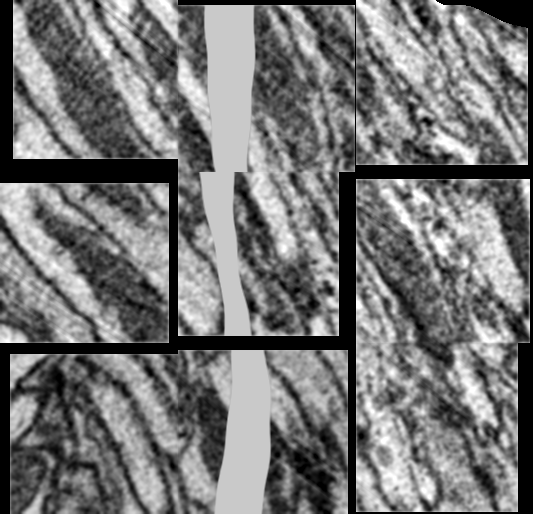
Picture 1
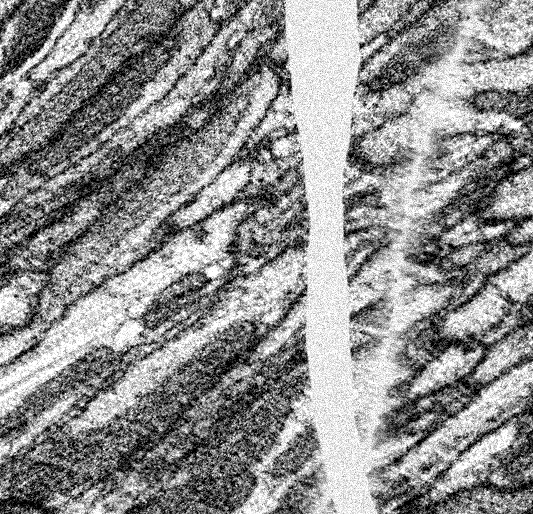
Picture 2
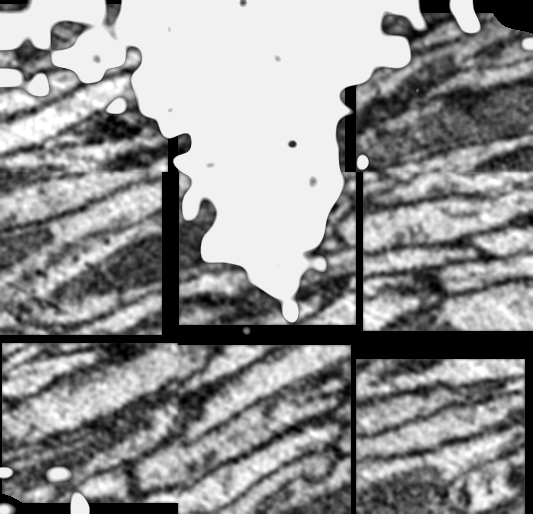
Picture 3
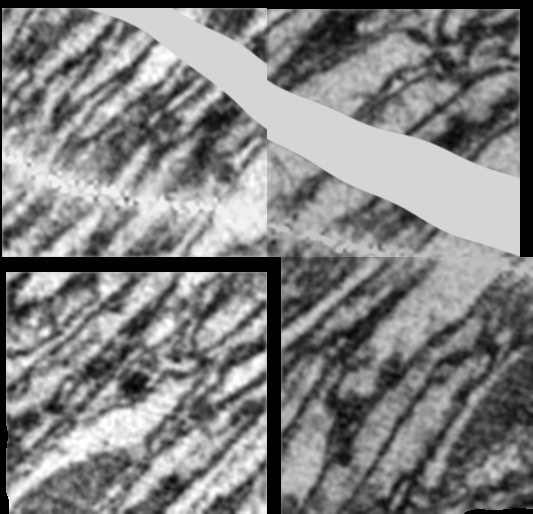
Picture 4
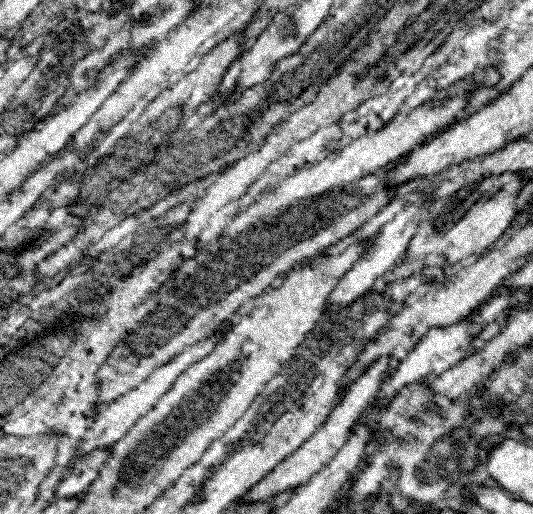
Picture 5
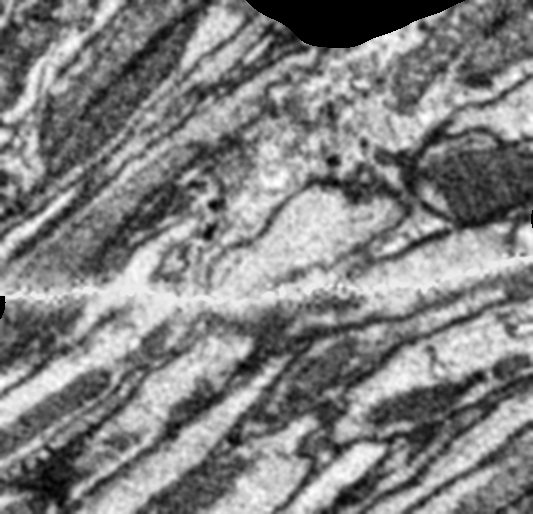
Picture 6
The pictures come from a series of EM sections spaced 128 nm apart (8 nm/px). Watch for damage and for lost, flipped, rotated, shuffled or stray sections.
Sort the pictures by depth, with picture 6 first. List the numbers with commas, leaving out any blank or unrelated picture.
6, 2, 4, 3, 5, 1

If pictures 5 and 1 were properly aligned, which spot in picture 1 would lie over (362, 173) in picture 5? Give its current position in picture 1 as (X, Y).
(296, 316)

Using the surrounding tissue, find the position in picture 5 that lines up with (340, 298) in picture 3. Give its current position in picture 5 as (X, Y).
(391, 259)

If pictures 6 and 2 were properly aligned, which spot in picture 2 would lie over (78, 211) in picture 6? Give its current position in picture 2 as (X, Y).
(86, 183)

